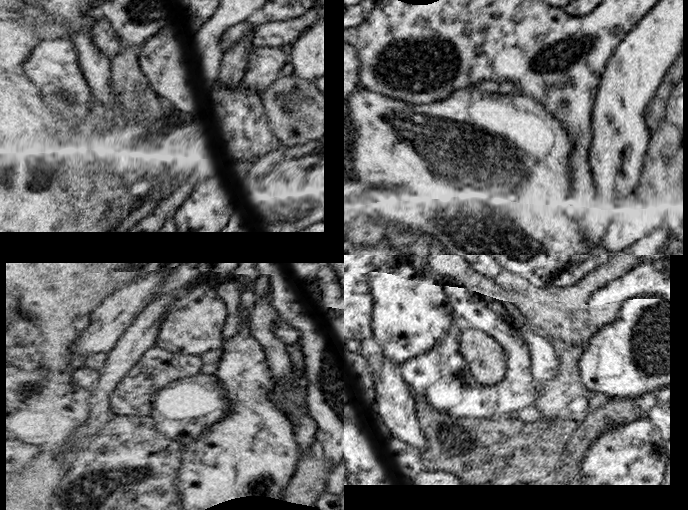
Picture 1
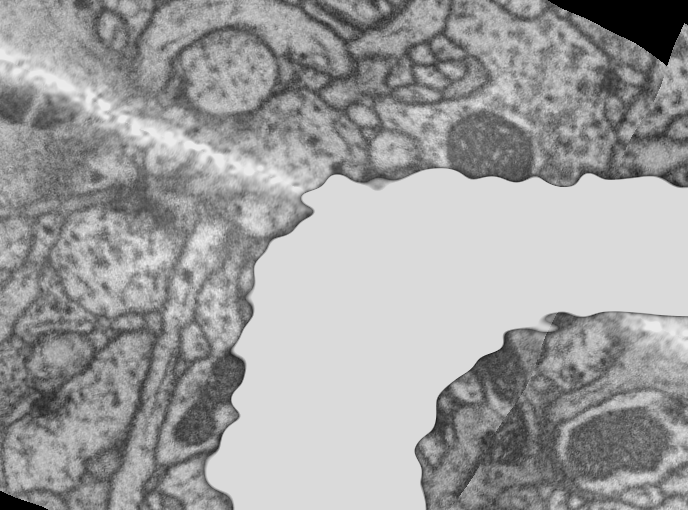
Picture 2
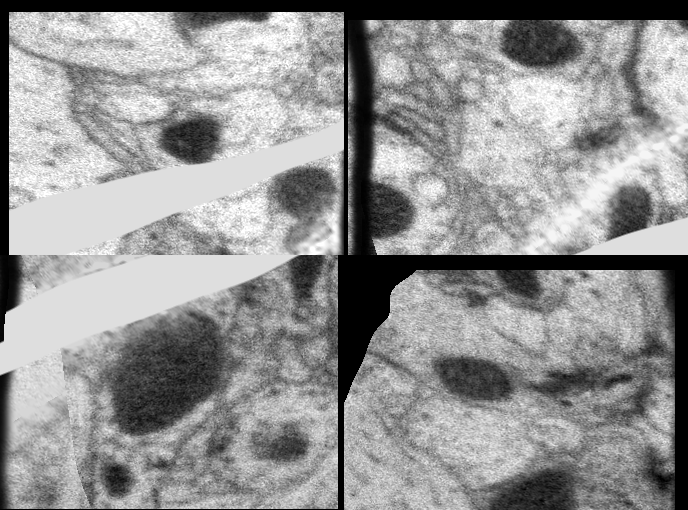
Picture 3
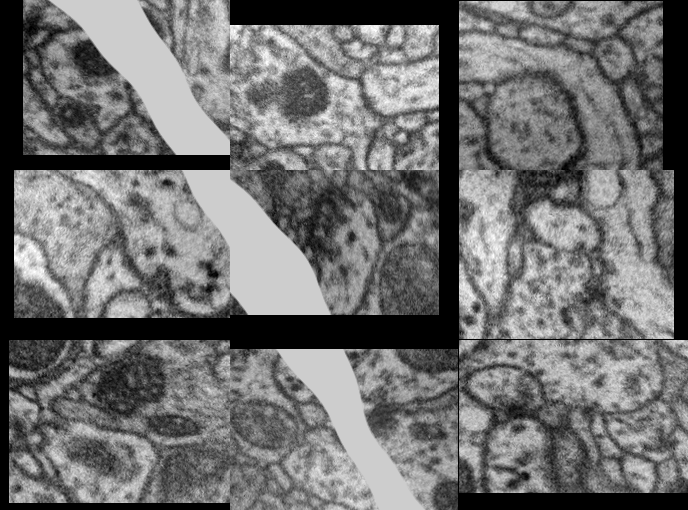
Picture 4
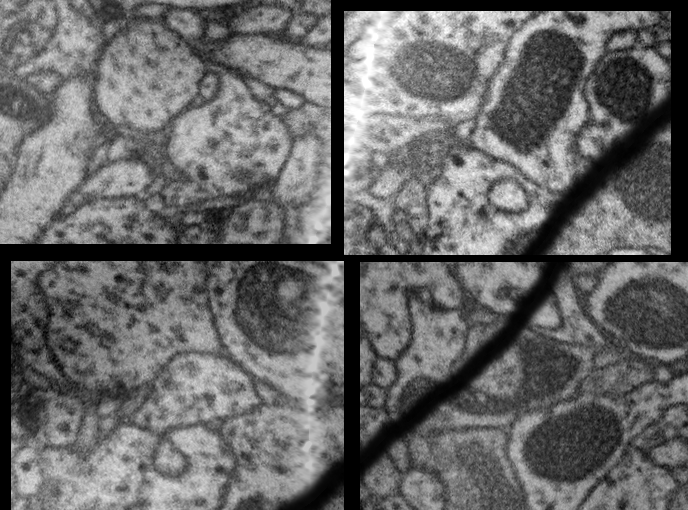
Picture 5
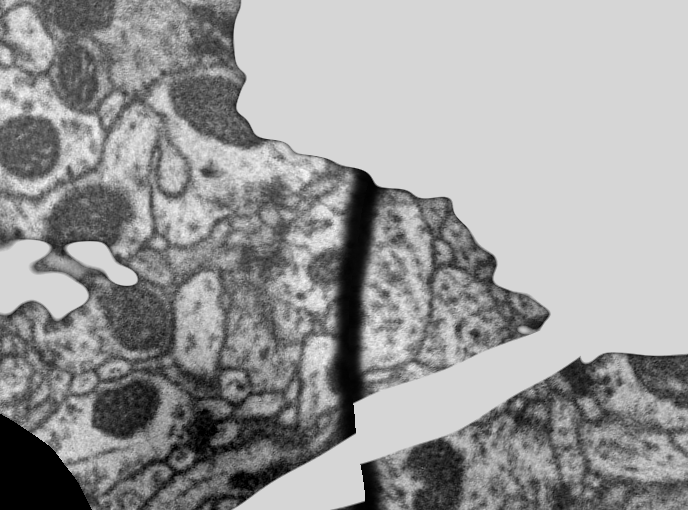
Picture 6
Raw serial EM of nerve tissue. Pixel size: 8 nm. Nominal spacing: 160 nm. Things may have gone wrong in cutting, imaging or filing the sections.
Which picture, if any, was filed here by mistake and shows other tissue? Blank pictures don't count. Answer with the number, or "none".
3

